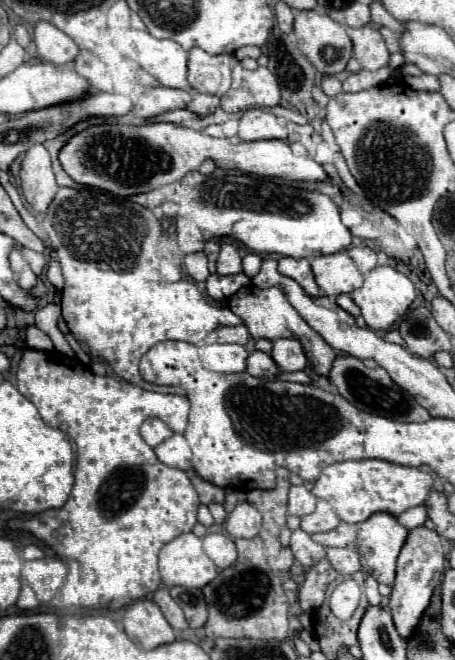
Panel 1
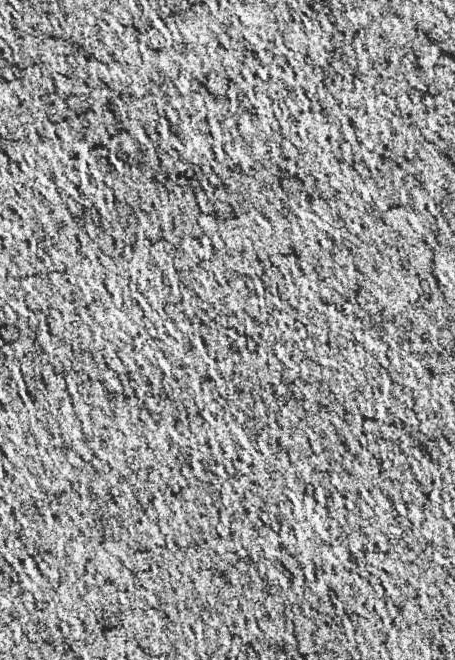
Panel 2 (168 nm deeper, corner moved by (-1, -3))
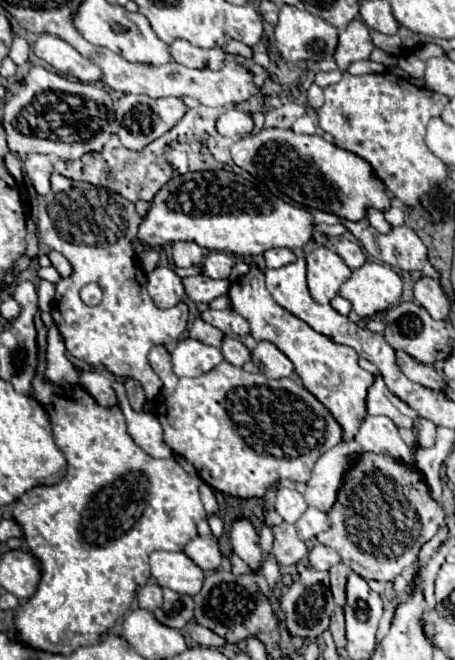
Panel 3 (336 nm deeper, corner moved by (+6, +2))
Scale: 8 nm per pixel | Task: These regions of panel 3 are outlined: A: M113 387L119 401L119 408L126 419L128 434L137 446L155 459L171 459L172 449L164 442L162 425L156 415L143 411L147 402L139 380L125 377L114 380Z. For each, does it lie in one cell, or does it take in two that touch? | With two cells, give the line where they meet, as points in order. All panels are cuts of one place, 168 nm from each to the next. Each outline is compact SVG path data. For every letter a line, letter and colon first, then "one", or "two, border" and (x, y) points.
A: two, border (122, 380), (124, 395), (129, 405), (137, 411), (143, 411)

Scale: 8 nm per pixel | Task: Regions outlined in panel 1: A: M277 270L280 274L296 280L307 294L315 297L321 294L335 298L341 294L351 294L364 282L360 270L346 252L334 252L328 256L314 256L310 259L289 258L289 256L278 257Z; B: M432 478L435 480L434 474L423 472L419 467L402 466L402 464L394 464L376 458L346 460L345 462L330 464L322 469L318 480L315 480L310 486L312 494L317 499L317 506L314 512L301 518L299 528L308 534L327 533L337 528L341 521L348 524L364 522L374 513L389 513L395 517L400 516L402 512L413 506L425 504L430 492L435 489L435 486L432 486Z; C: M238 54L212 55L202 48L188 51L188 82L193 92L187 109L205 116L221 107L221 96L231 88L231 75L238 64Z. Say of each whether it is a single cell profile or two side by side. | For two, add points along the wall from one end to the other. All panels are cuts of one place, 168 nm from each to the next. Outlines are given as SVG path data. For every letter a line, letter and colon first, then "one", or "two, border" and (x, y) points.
A: two, border (309, 259), (310, 269), (320, 293)
B: two, border (317, 499), (321, 498), (327, 501), (340, 521)
C: two, border (193, 92), (210, 93), (220, 97)

